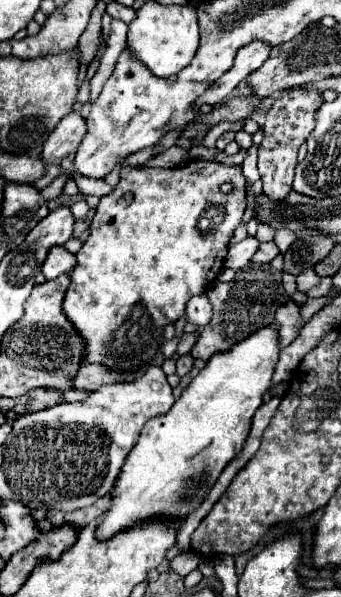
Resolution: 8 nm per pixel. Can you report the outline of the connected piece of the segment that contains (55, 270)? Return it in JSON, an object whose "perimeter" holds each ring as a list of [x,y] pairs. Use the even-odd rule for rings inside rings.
{"perimeter":[[[52,247],[42,263],[42,273],[46,279],[56,279],[62,273],[70,273],[76,265],[76,257],[64,247]]]}

